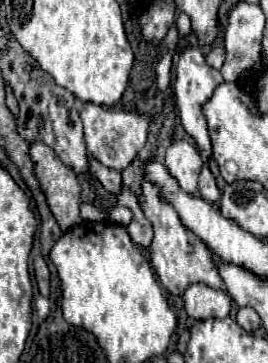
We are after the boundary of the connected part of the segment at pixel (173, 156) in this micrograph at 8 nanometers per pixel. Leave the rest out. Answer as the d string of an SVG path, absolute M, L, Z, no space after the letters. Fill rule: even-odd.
M173 142L165 154L165 166L171 176L183 184L183 192L197 192L197 178L203 168L203 160L189 142Z

